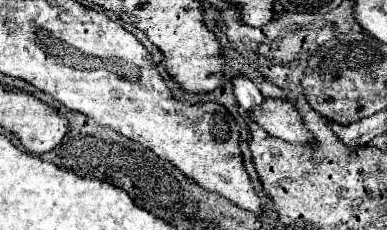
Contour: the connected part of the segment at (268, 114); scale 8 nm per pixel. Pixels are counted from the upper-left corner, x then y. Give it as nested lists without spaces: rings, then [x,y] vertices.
[[[266,98],[260,106],[256,106],[250,112],[250,118],[256,124],[264,126],[264,130],[268,130],[272,136],[278,136],[278,138],[294,142],[294,144],[310,142],[310,132],[302,128],[300,116],[288,100]]]

